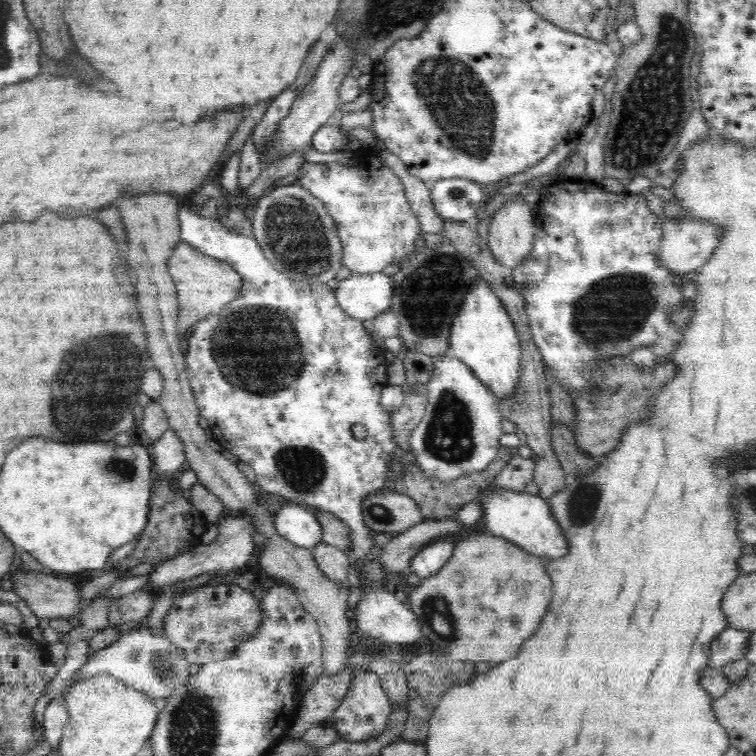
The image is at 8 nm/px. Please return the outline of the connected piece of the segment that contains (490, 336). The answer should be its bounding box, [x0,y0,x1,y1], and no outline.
[450,277,523,401]

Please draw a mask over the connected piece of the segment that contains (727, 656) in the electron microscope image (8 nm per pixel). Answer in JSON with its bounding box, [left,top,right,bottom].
[709,627,751,668]

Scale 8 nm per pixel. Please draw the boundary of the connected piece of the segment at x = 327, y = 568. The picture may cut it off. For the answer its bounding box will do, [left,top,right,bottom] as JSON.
[312,542,351,591]

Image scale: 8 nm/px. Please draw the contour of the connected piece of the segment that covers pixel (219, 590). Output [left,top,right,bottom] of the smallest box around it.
[164,585,263,668]

